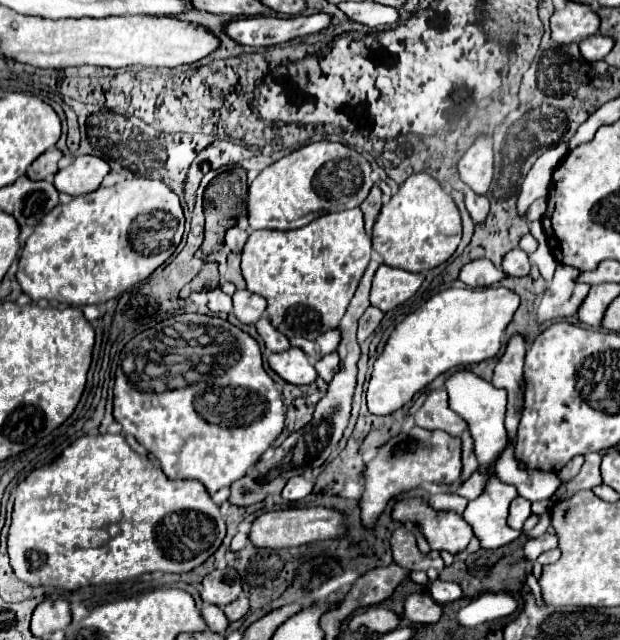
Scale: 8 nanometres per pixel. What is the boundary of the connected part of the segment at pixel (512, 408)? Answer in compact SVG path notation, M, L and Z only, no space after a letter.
M515 332L509 338L505 354L499 358L493 374L493 384L497 388L507 390L507 418L505 418L505 428L509 434L509 440L515 442L517 434L517 424L521 418L521 406L523 406L523 358L525 358L525 338Z

